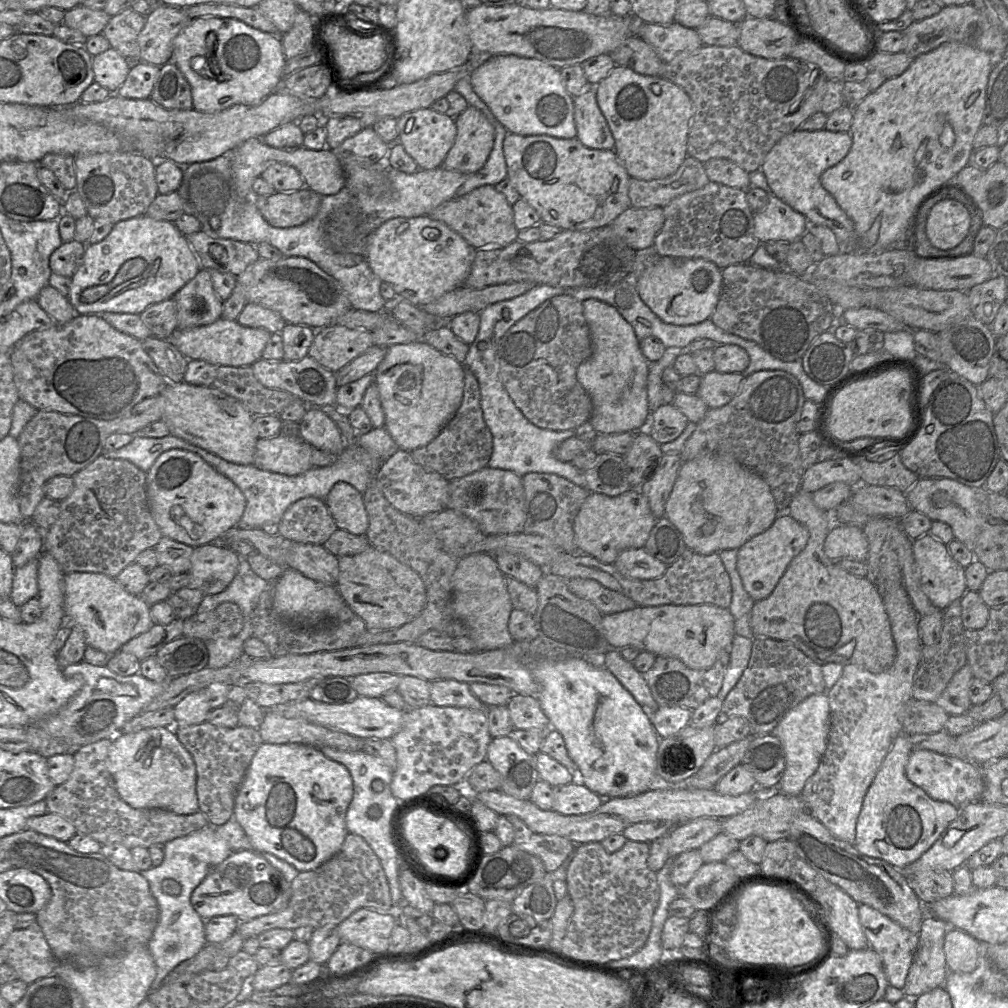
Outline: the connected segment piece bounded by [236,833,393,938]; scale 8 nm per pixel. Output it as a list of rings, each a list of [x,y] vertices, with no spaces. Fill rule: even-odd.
[[[348,833],[335,855],[315,870],[300,872],[290,885],[291,897],[284,909],[241,921],[236,932],[244,938],[250,938],[276,928],[295,930],[302,926],[319,928],[339,925],[361,908],[393,911],[389,884],[382,865],[367,842],[357,834]]]

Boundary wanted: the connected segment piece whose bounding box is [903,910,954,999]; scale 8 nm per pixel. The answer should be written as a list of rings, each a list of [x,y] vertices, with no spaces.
[[[926,910],[919,933],[919,945],[903,988],[905,997],[915,999],[927,991],[943,987],[949,973],[944,939],[953,928]]]

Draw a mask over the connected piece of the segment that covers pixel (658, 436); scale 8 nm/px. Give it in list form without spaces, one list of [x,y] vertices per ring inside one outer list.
[[[663,404],[650,412],[647,429],[658,444],[664,444],[678,438],[688,423],[687,417],[675,406]]]

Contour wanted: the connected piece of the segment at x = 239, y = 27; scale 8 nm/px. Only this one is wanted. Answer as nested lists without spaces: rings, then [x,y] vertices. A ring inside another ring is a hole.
[[[199,17],[189,21],[173,40],[172,62],[178,67],[191,87],[193,109],[216,113],[235,104],[254,106],[276,91],[283,81],[285,55],[278,35],[258,30],[235,18]],[[193,58],[205,58],[210,77],[193,70]]]

